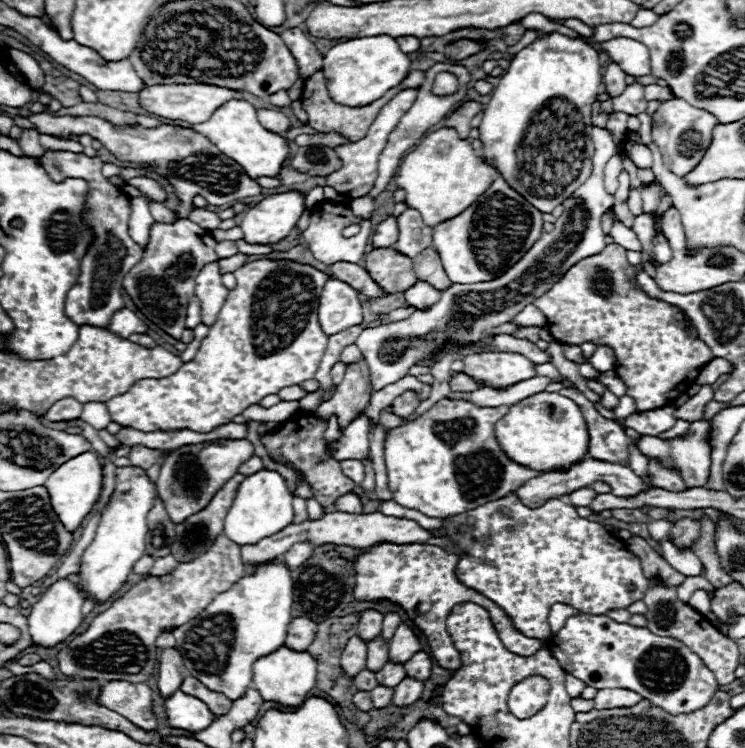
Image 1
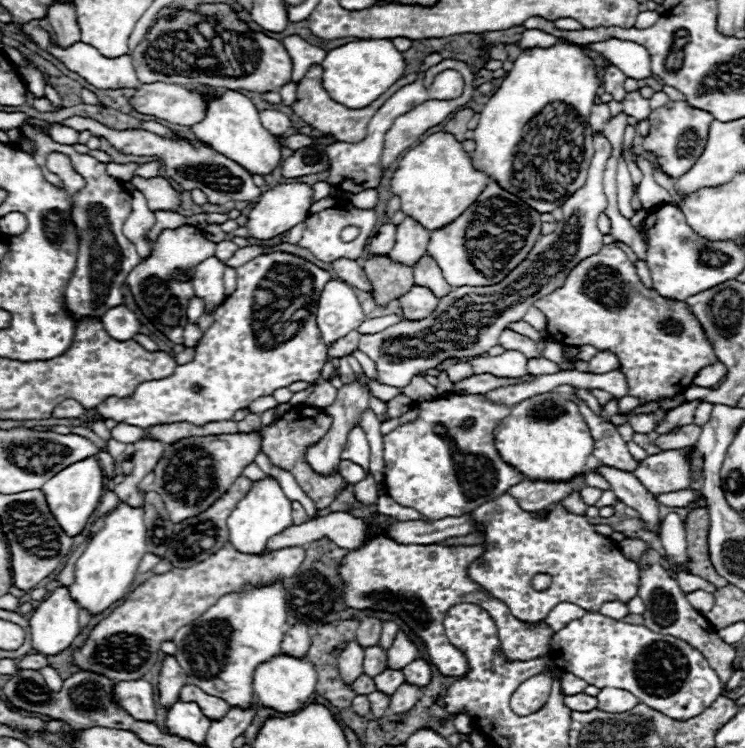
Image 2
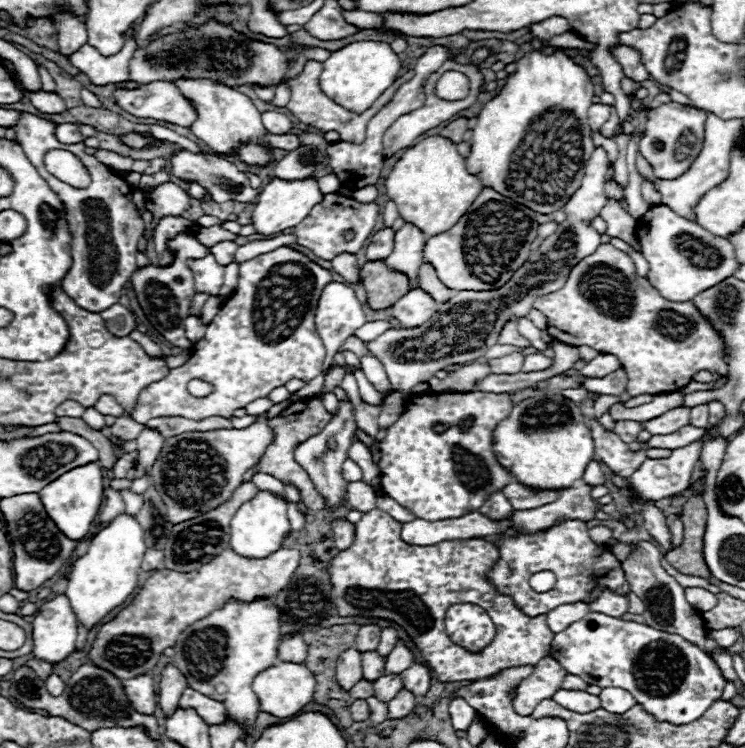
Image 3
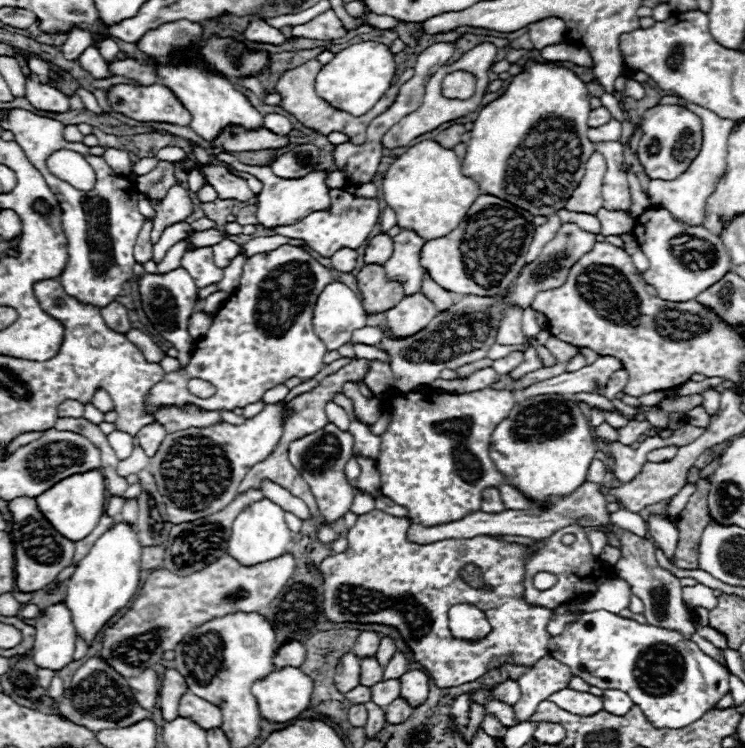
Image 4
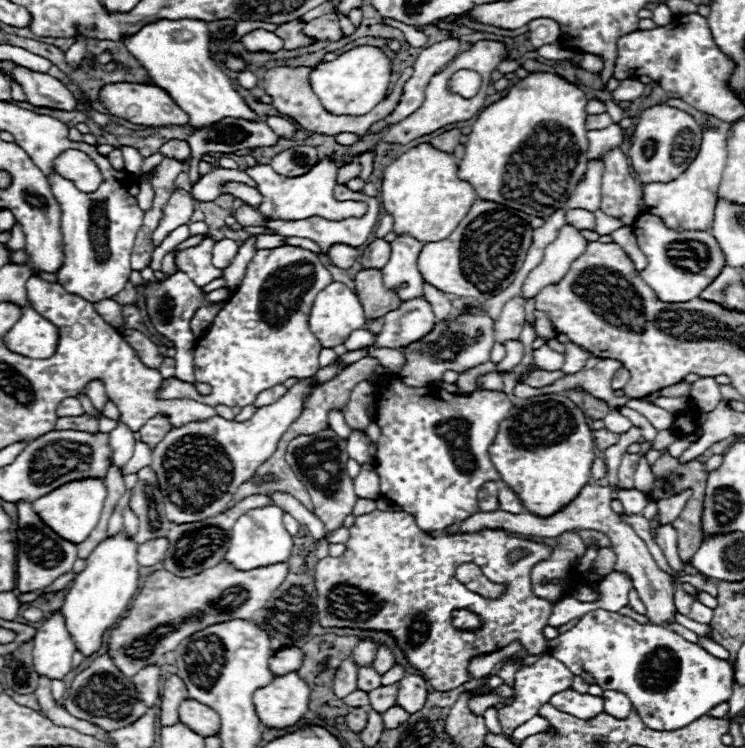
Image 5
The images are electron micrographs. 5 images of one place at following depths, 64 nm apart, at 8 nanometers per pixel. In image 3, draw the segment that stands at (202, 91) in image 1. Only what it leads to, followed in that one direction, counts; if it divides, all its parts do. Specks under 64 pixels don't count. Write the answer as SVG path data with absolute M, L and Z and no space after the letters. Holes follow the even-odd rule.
M150 82L136 90L118 90L118 104L134 116L156 118L190 128L196 120L192 102L170 82Z

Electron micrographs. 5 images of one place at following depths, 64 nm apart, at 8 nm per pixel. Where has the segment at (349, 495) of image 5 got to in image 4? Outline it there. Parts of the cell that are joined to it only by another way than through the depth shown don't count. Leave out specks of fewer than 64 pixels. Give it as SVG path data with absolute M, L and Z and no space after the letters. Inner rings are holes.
M326 424L322 430L290 444L290 462L300 470L302 478L308 482L320 506L320 514L330 522L336 522L340 516L344 516L350 510L354 498L352 486L344 476L344 464L348 462L348 458L352 458L352 446L352 434L348 430L342 432L340 428L336 428L336 424Z

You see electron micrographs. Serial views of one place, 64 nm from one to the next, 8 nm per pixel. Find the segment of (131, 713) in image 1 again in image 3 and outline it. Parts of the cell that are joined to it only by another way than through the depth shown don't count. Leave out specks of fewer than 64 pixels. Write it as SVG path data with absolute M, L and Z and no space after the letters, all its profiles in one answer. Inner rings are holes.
M142 674L140 678L126 680L124 692L128 696L128 702L134 706L134 710L140 710L140 714L154 714L156 692L154 692L154 682L150 676Z

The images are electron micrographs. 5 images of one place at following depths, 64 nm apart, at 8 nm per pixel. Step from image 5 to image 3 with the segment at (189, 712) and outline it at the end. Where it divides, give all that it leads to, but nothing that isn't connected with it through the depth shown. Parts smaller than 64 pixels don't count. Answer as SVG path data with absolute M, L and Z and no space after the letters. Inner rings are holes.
M186 688L184 692L182 692L182 696L180 696L180 706L190 706L190 708L194 708L200 716L202 716L202 720L206 722L206 724L220 724L220 722L224 722L224 718L226 718L226 710L224 710L224 704L222 702L218 702L218 700L212 700L212 698L208 698L208 696L204 696L204 694L200 694L200 692L196 692L196 690L192 690L192 688Z

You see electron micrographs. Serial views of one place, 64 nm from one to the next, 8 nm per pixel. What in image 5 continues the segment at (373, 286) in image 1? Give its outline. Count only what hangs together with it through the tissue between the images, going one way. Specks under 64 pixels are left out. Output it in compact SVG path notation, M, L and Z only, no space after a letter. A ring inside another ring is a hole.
M338 244L338 246L332 246L332 248L330 248L328 256L330 256L330 260L332 260L334 266L338 266L338 268L342 268L342 270L348 270L348 268L356 262L356 258L358 258L360 254L358 254L358 250L352 248L352 246Z

